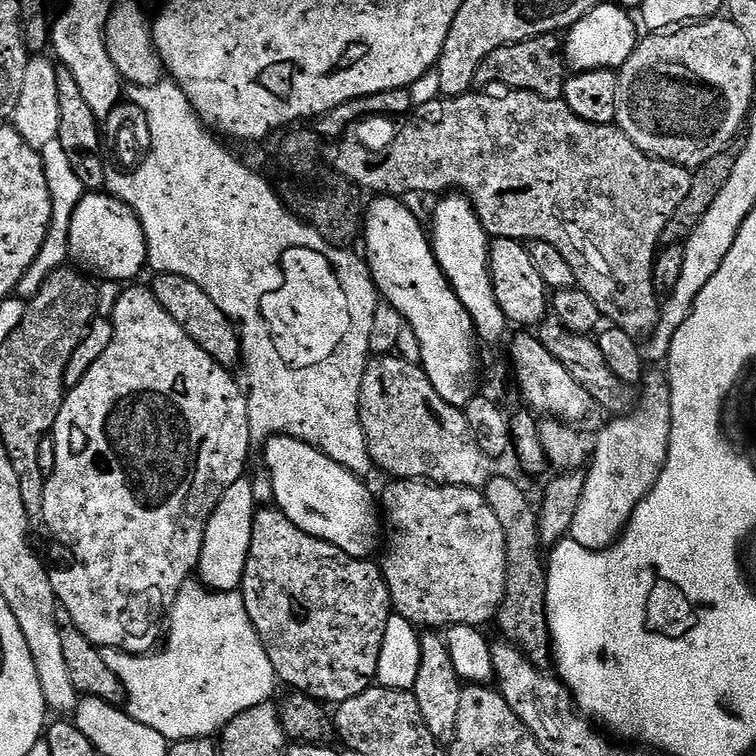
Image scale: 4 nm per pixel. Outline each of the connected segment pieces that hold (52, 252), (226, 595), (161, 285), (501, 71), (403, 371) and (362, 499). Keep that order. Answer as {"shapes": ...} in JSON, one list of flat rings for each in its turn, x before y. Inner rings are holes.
{"shapes":[[[59,138,54,142,46,142,42,155,46,182,50,186,50,198,52,199,52,221,50,230,46,234,46,242,42,246,42,250,38,250,38,258,34,258,30,270,26,270,26,274,22,274,22,280,18,282,15,290,15,295,25,302,31,302,38,295,42,282,46,282,46,278,50,278,50,274,54,274,54,270,65,267,69,263,71,219,74,217,75,208,86,193,82,182,78,182,78,174,74,174,74,170,70,166,70,158,66,158,66,150]],[[185,582,166,620,166,640,167,636,168,645,151,654,122,652,119,648,100,649,106,666,114,670,122,682,128,715,142,722,142,726,158,730,169,742,203,740,223,732,238,714,273,699,272,691,278,688,276,671,250,622,250,614,246,614,246,602,239,591,214,592,199,582]],[[161,272,155,279,150,284,152,293,158,298,158,302,162,302,166,312,178,322,178,326,182,326,182,330,186,330,186,334,190,334,190,338,194,338,194,342,198,342,198,346,202,346,202,350,206,350,206,354,214,358,214,362,226,369,235,369,235,364,237,367,242,360,240,333,232,319,222,314,218,306,214,306,210,294,206,294,202,286,194,286,190,278,182,278,178,274]],[[559,35,535,36,517,44,507,44,484,60,476,75,476,88,487,89,487,84,505,84,508,90,527,90,542,98,559,100,564,94,566,65]],[[399,354,369,359,368,367,364,370,362,386,360,387,360,421,362,422,362,430,366,434,366,442,368,443,373,465,379,471,381,468,382,471,389,472,389,477,397,480,427,480,429,484,449,484,459,488,478,488,481,490,492,481,494,461,492,457,486,454,486,450,482,450,482,446,476,441,476,436,470,430,468,420,464,417,463,411,450,406,450,402,446,402,442,398,442,394,438,394,438,390,434,390,430,378,426,378,424,369,420,364,411,364,410,361,404,360]],[[272,436,268,441,263,445,264,448,264,464,268,467,267,475,272,481,273,489,280,490,280,488,296,488,296,512,294,511,294,519,297,524,301,526,306,526,306,530,311,534,311,536,321,536,326,542,330,542,334,546,338,546,338,550,342,550,346,554,350,554,354,558,359,560,367,560,373,554,372,551,377,551,378,545,382,540,382,516,378,511,378,504,372,501,372,492,367,488,365,481,361,477,355,476,350,470,346,470,338,462,334,462,334,458,330,458,322,450,318,450,314,446,302,442,298,438,293,436]]]}

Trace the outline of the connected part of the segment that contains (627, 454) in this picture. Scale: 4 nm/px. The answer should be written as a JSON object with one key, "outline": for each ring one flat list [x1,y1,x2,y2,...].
{"outline":[[645,375,638,392,638,403,632,411,617,415,604,429,597,431,597,452,593,454,586,468,582,502,578,502,578,514,574,514,574,526,570,538,586,550,602,551,619,540,624,527,630,522,634,510,650,494,652,487,664,469,664,463,670,450,670,430,672,429,672,403,667,375]]}

